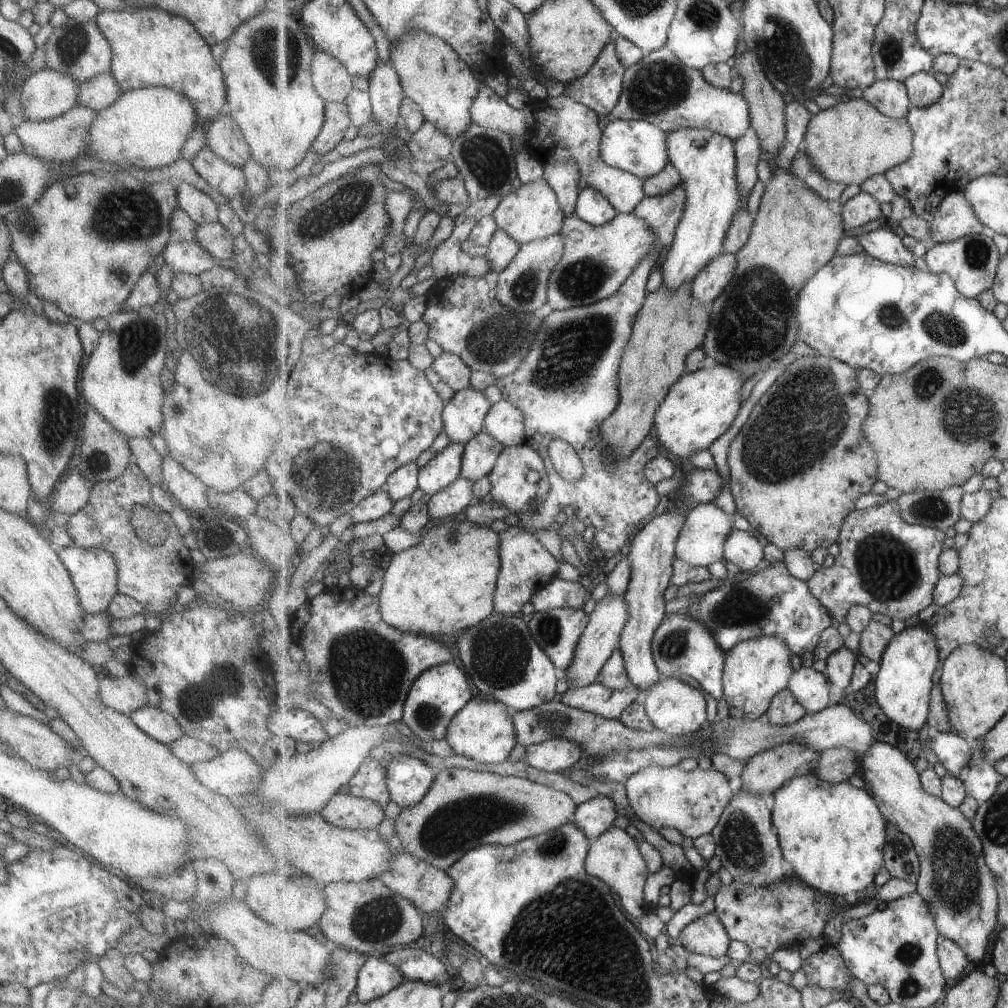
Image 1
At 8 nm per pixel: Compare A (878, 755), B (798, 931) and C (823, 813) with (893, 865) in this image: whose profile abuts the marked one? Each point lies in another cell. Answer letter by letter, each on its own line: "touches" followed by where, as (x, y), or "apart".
A: touches (913, 846)
B: apart
C: touches (885, 843)

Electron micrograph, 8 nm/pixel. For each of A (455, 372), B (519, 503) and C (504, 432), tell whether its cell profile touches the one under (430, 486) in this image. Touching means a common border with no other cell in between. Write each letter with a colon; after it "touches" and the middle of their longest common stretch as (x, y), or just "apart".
A: apart
B: apart
C: apart

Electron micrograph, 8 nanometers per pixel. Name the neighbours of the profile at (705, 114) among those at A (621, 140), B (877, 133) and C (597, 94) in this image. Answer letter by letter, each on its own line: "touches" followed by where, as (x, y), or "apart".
A: touches (643, 120)
B: apart
C: touches (623, 79)

